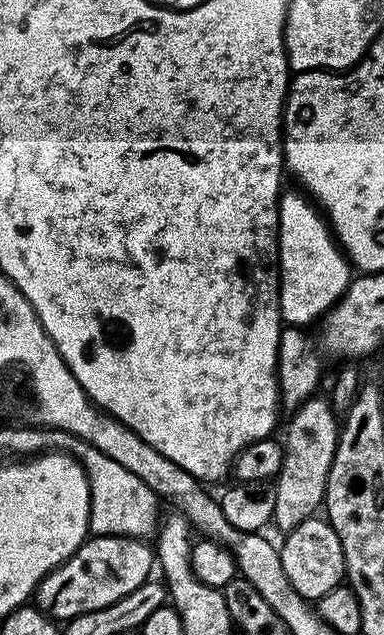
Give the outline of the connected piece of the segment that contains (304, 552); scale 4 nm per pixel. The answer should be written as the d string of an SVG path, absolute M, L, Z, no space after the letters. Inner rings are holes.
M311 518L300 522L300 526L285 533L283 540L286 541L281 541L280 551L284 562L284 574L288 574L288 582L296 586L296 590L304 599L317 602L324 594L328 594L333 588L343 583L346 575L344 550L329 520Z

